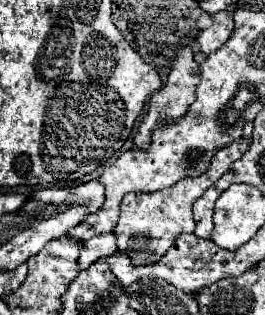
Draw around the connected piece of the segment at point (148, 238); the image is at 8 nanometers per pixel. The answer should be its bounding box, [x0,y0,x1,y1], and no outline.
[115,140,249,264]

